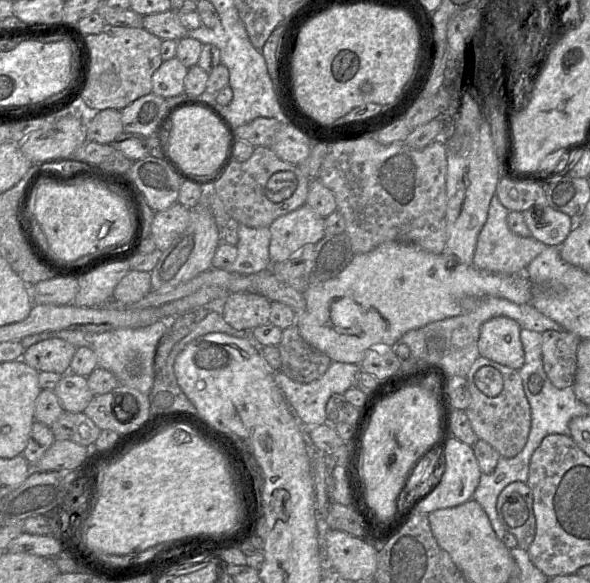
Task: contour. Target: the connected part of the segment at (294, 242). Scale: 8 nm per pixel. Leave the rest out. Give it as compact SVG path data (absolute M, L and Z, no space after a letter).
M308 205L301 207L276 218L270 225L271 240L269 245L269 256L271 263L279 263L297 254L306 245L320 241L326 234L324 230L324 218L316 213Z

